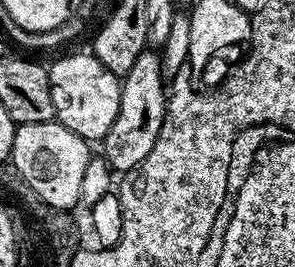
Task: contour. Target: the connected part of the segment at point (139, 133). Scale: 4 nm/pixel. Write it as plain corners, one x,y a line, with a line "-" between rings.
143,50
133,63
133,68
122,78
119,88
119,112
113,125
109,125
109,133
101,140
101,155
107,160
112,172
132,171
137,165
141,165
141,161
145,161
145,157
149,157
169,110
167,91
163,86
165,80
160,56
154,50

